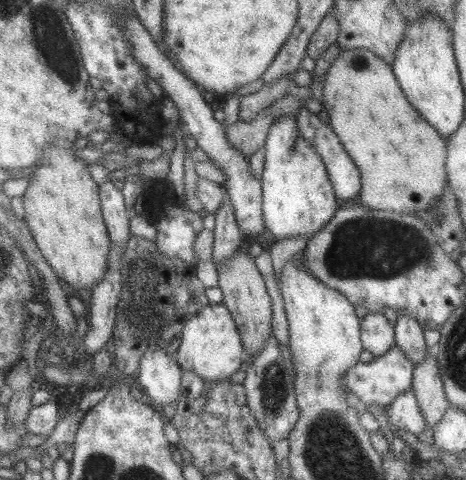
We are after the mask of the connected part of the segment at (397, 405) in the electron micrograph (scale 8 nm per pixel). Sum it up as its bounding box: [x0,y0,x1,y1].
[386,387,427,435]

